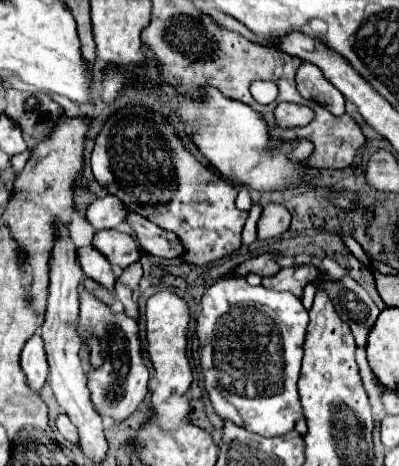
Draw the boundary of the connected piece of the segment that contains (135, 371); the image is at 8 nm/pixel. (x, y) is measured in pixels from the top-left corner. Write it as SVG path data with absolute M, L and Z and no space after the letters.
M83 286L79 294L79 304L81 304L79 332L83 338L97 336L101 340L101 354L103 354L103 366L101 368L91 366L87 376L93 408L103 416L109 416L115 422L121 422L127 416L131 416L137 410L137 406L143 402L143 398L147 396L149 370L143 362L143 348L139 340L137 322L129 318L125 312L115 314L105 302L93 298L93 294L89 294Z

